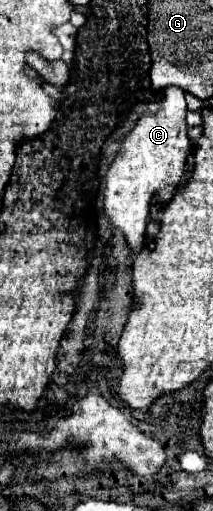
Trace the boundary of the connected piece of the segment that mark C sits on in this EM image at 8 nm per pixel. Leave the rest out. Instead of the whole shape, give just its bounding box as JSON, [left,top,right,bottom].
[104,87,190,255]

